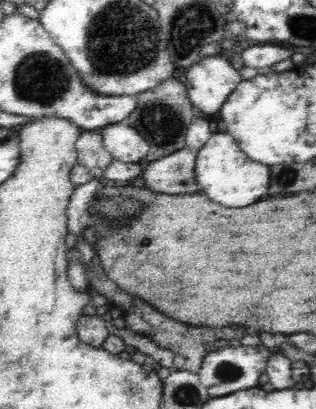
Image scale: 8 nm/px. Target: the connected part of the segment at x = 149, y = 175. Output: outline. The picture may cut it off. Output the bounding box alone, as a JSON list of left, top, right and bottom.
[144,148,197,194]

